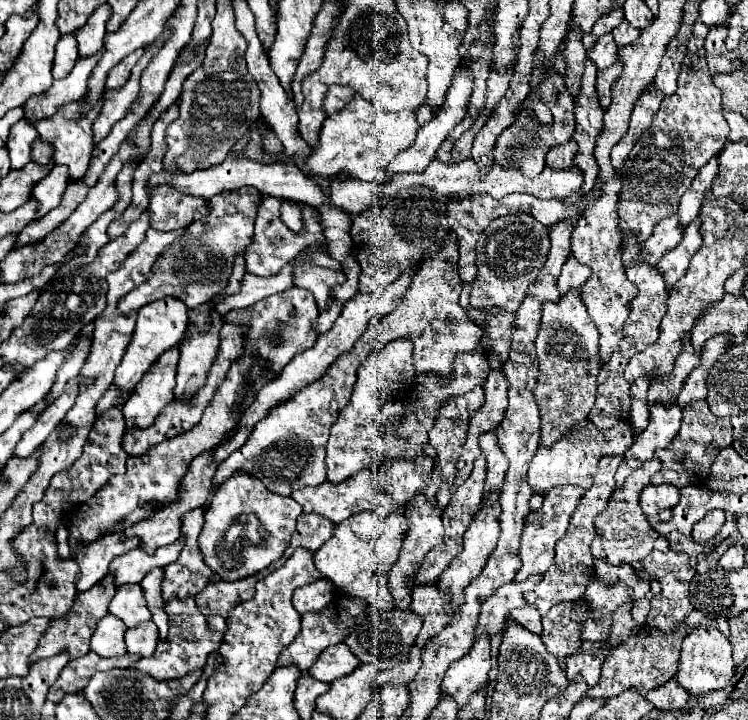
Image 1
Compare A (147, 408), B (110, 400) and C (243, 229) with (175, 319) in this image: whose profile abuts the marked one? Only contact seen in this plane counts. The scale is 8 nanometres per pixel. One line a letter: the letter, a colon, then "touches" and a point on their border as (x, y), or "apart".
A: touches (151, 366)
B: touches (117, 387)
C: touches (166, 296)

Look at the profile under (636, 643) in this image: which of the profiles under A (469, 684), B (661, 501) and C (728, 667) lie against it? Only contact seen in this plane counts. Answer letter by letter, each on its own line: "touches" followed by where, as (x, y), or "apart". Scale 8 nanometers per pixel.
A: apart
B: apart
C: touches (679, 658)

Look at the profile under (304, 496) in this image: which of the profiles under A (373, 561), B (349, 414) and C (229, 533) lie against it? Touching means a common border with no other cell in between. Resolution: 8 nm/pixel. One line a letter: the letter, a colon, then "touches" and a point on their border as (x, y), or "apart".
A: touches (369, 511)
B: touches (349, 477)
C: touches (297, 503)

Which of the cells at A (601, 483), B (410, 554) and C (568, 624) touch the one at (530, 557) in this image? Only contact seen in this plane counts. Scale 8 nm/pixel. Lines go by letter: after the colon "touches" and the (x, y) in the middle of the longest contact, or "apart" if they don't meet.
A: touches (563, 535)
B: apart
C: apart

